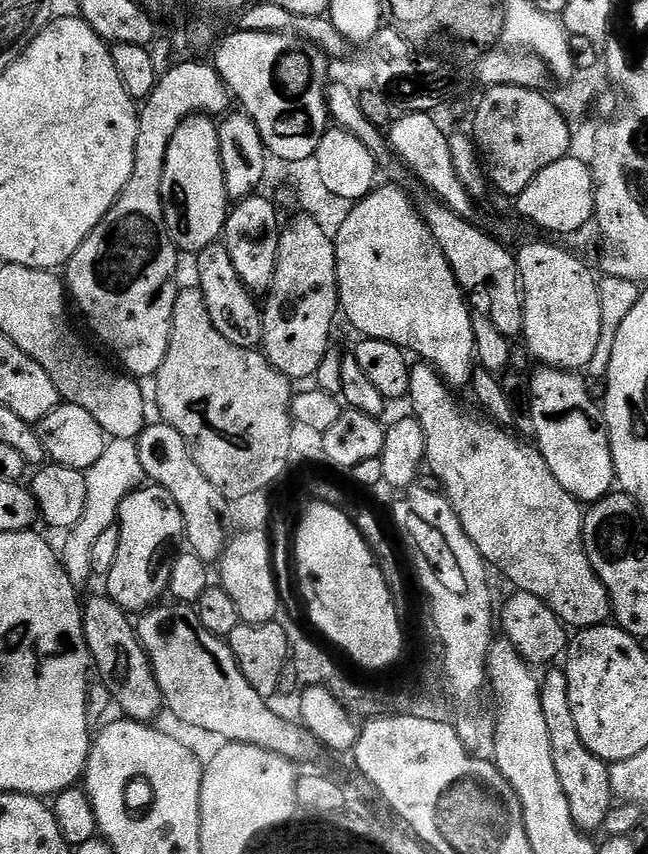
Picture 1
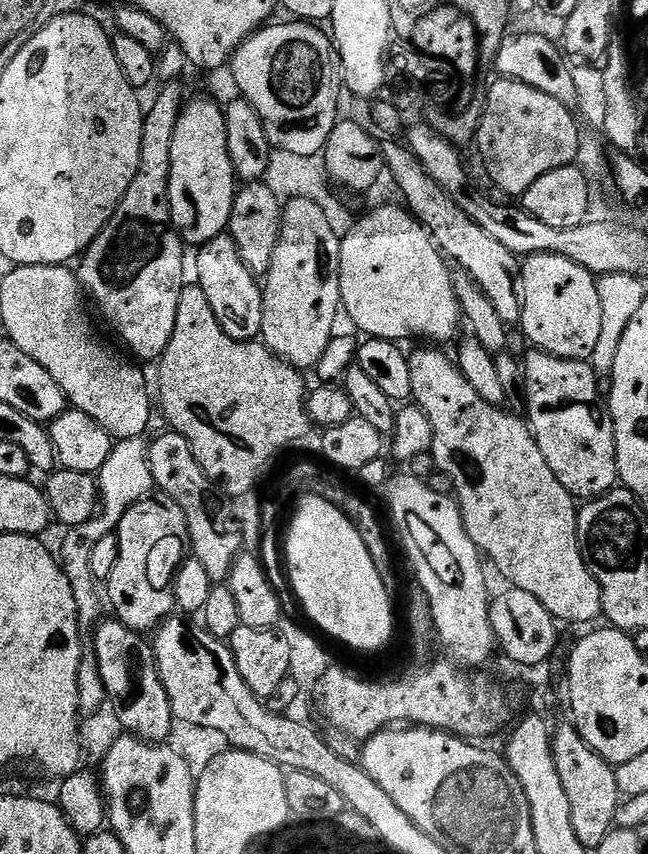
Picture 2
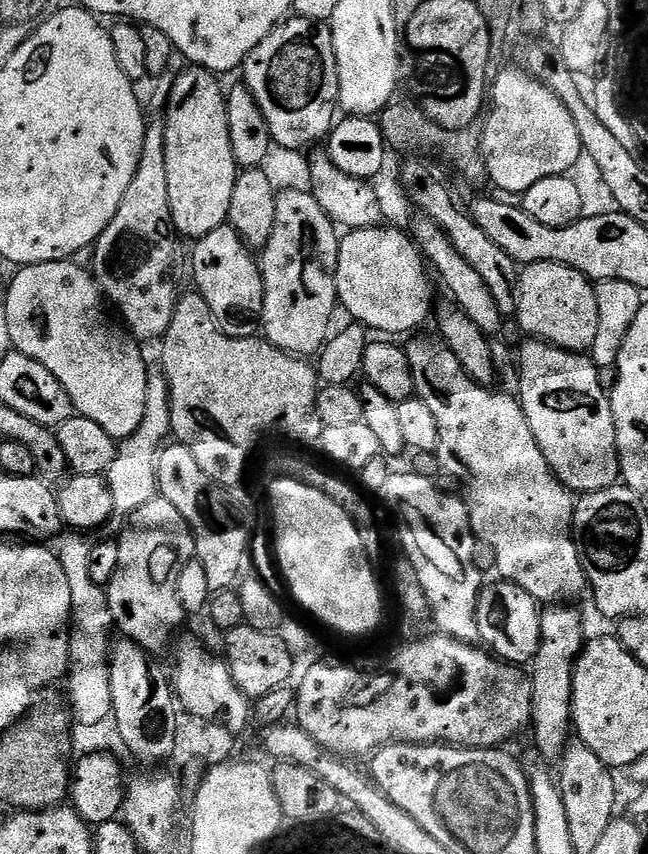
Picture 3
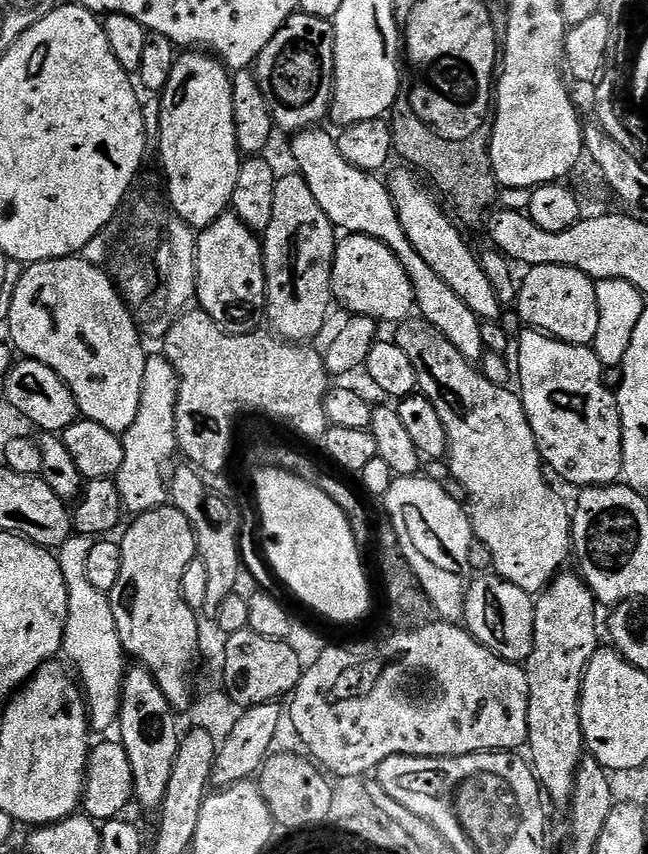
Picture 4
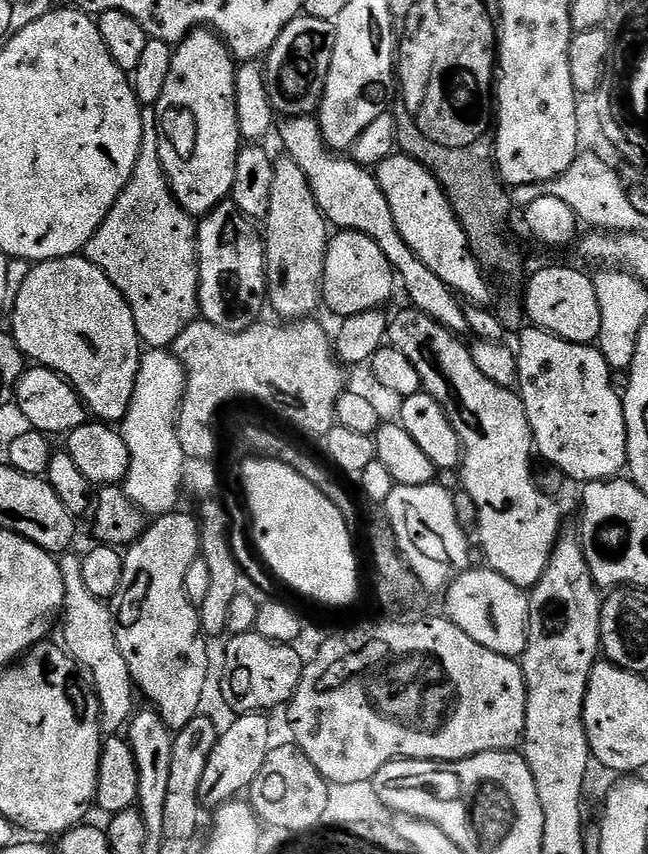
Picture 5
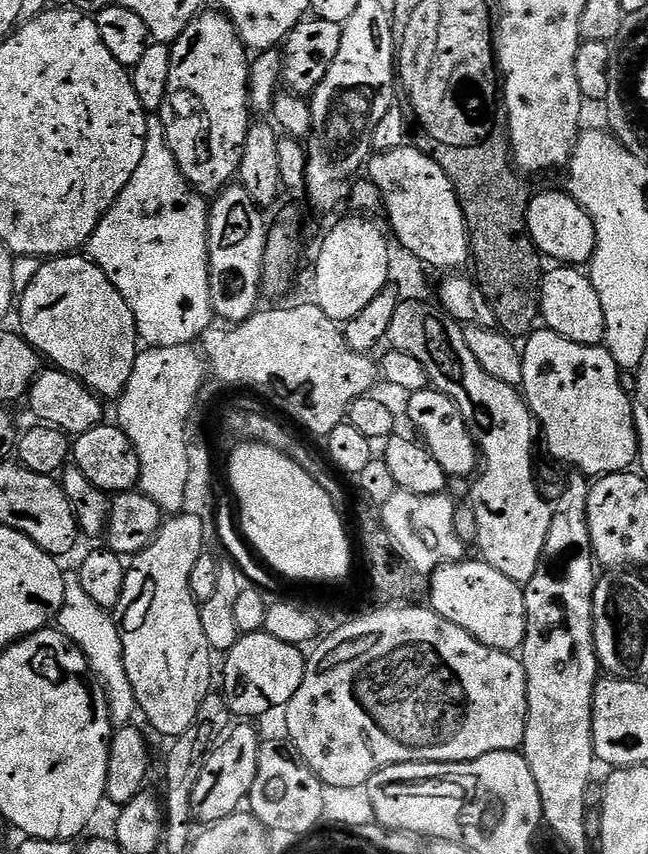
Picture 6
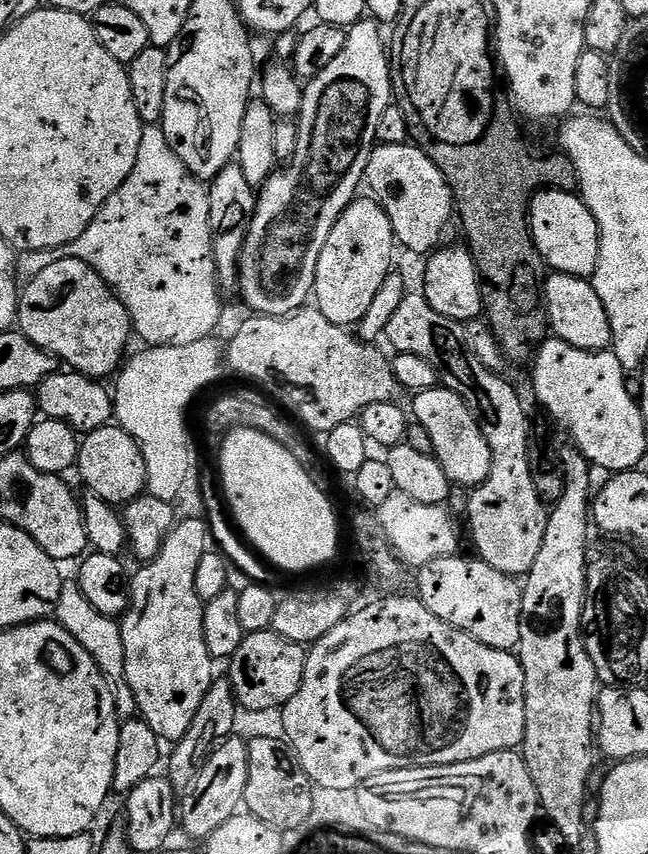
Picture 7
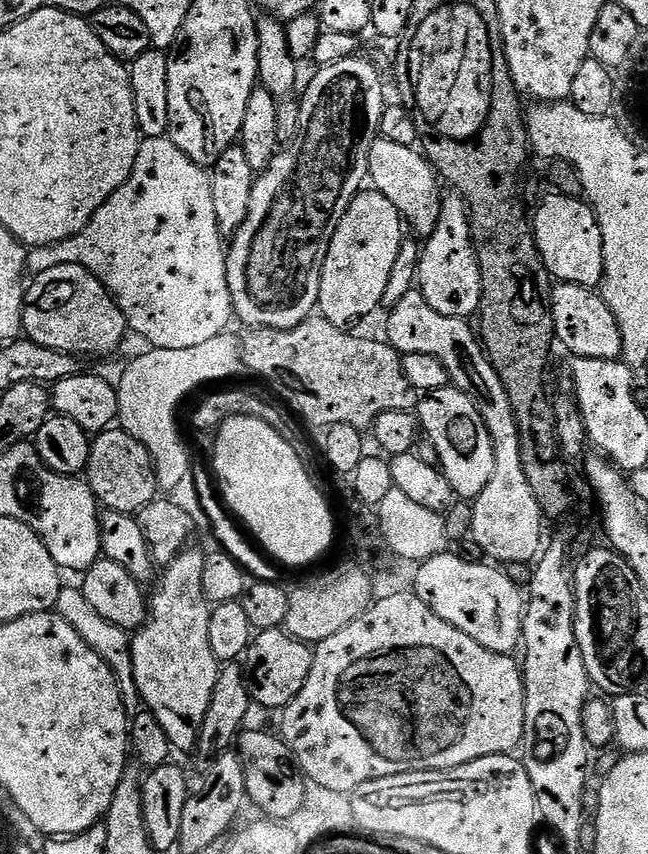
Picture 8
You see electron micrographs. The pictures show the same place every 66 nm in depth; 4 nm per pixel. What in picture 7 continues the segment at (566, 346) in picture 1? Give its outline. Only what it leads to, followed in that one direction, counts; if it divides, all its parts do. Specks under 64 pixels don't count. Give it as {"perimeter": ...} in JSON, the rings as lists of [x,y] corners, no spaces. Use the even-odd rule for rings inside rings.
{"perimeter":[[[552,272],[544,282],[544,303],[555,339],[587,352],[602,352],[611,345],[612,331],[606,306],[602,306],[602,298],[598,298],[594,286],[585,277]]]}

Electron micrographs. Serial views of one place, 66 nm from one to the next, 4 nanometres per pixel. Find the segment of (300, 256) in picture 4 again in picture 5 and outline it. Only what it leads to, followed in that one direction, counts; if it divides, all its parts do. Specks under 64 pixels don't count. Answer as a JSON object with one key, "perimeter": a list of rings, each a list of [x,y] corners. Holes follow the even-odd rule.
{"perimeter":[[[287,154],[275,159],[273,164],[270,210],[264,219],[268,302],[271,309],[273,306],[283,319],[303,319],[313,315],[322,302],[330,226],[321,214],[302,168]]]}

